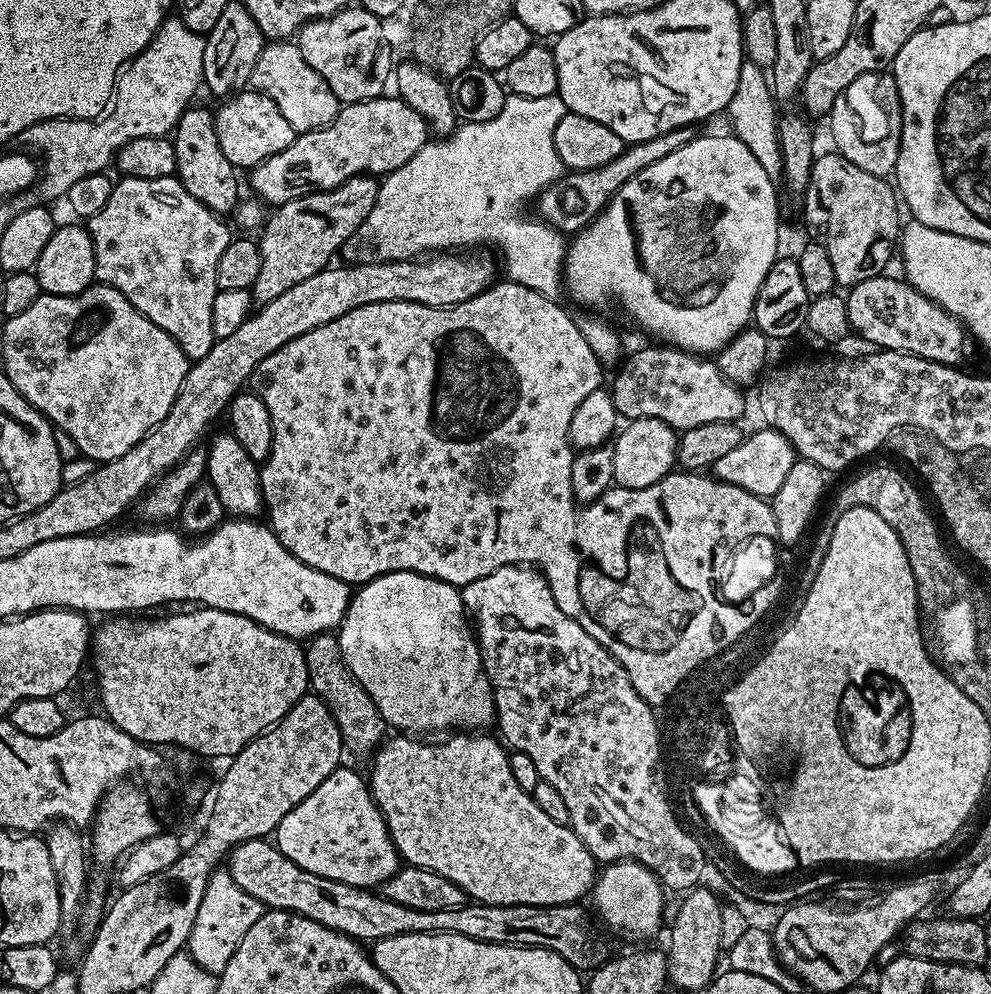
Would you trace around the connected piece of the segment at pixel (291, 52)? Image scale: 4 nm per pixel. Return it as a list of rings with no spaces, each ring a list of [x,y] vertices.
[[[268,42],[265,43],[262,54],[258,54],[258,62],[254,66],[251,87],[258,92],[265,92],[282,110],[282,118],[290,122],[296,133],[318,130],[326,126],[341,110],[342,102],[326,86],[322,74],[314,70],[302,58],[302,50],[295,42]]]

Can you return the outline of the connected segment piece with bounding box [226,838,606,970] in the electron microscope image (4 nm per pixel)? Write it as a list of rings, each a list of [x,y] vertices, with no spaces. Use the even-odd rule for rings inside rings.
[[[271,839],[251,840],[236,845],[226,857],[226,870],[234,878],[234,882],[246,894],[258,898],[265,909],[286,910],[294,914],[302,914],[302,918],[310,918],[322,926],[335,932],[346,934],[351,940],[361,942],[375,942],[382,938],[394,938],[402,934],[462,934],[466,938],[474,938],[478,942],[491,944],[521,944],[524,948],[541,948],[550,950],[561,956],[565,962],[577,970],[592,970],[605,959],[606,953],[600,949],[600,944],[592,940],[592,924],[586,913],[580,909],[579,903],[551,904],[550,906],[494,906],[479,902],[465,902],[454,910],[410,910],[410,906],[402,906],[399,902],[390,902],[383,894],[376,890],[350,886],[346,882],[338,882],[334,878],[322,878],[322,874],[310,874],[310,870],[302,870],[286,854],[282,854]]]

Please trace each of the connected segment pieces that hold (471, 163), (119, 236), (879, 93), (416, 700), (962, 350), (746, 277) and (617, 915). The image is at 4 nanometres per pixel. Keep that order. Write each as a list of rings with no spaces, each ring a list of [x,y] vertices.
[[[509,95],[504,101],[502,110],[490,122],[474,122],[473,124],[461,123],[456,131],[447,138],[437,139],[435,142],[429,142],[410,158],[398,170],[387,173],[380,180],[380,189],[378,190],[378,202],[374,202],[374,210],[370,210],[368,221],[363,224],[356,234],[348,239],[348,243],[342,249],[343,259],[348,262],[359,262],[370,264],[373,261],[381,260],[411,260],[413,258],[423,257],[425,254],[443,254],[453,250],[476,250],[479,244],[497,244],[500,247],[499,259],[502,261],[502,268],[508,271],[507,279],[513,284],[521,284],[530,290],[534,290],[543,296],[553,298],[559,297],[562,292],[564,282],[564,258],[566,255],[566,236],[565,233],[555,230],[543,230],[544,232],[520,232],[524,224],[519,220],[520,211],[524,208],[524,203],[535,201],[536,197],[549,188],[552,184],[557,183],[565,175],[566,169],[564,163],[558,158],[558,150],[554,150],[554,126],[564,117],[565,106],[560,95],[547,96],[546,98],[522,98],[521,96]]]
[[[125,176],[113,183],[112,193],[106,202],[106,206],[102,206],[102,210],[98,210],[98,214],[94,214],[86,222],[86,227],[94,246],[94,258],[96,259],[95,279],[99,283],[108,284],[114,290],[118,290],[143,316],[150,318],[150,322],[154,322],[154,326],[166,330],[166,334],[170,334],[170,338],[174,338],[174,342],[178,342],[178,346],[182,346],[182,350],[188,355],[189,361],[192,362],[206,358],[206,354],[210,354],[210,346],[214,346],[214,342],[217,339],[214,334],[214,322],[212,321],[214,298],[218,291],[216,287],[216,267],[218,266],[218,258],[222,258],[222,250],[226,250],[226,246],[234,238],[234,232],[231,232],[224,225],[224,220],[225,217],[223,215],[211,212],[206,206],[202,206],[202,202],[198,202],[198,198],[194,198],[194,194],[190,194],[186,190],[186,186],[182,186],[182,182],[176,176],[167,176],[166,178]]]
[[[871,72],[862,78],[854,78],[842,94],[842,99],[834,102],[830,113],[832,120],[832,140],[835,151],[839,152],[854,166],[866,170],[866,174],[891,177],[896,171],[898,150],[900,149],[900,127],[902,126],[902,106],[896,89],[896,79],[891,74]]]
[[[391,572],[385,576],[374,578],[368,584],[359,585],[354,595],[348,601],[348,609],[338,629],[340,649],[344,655],[346,666],[354,674],[356,681],[370,694],[374,706],[382,714],[385,725],[392,724],[404,734],[424,734],[420,732],[436,732],[439,728],[448,730],[484,730],[494,720],[494,705],[492,703],[492,687],[484,672],[484,664],[480,661],[480,646],[470,627],[469,617],[464,611],[464,600],[460,597],[460,588],[455,584],[447,584],[417,572]]]
[[[881,274],[874,278],[866,278],[866,282],[858,282],[858,286],[847,289],[848,317],[852,323],[852,332],[860,335],[864,340],[869,340],[877,349],[886,352],[905,352],[939,364],[963,365],[964,355],[968,352],[968,344],[970,345],[970,337],[958,317],[952,316],[945,308],[926,298],[907,280],[903,278],[895,280],[888,275]]]
[[[731,134],[697,135],[686,146],[674,150],[674,154],[666,154],[662,162],[646,166],[646,170],[634,174],[634,178],[623,184],[612,195],[612,200],[620,202],[618,210],[622,208],[622,196],[632,206],[646,261],[644,271],[649,277],[666,276],[662,282],[666,292],[659,291],[651,282],[631,289],[634,293],[635,327],[642,330],[642,322],[636,321],[646,320],[656,326],[655,338],[658,326],[662,334],[688,334],[690,328],[686,326],[692,322],[694,354],[715,354],[743,328],[749,327],[758,290],[762,282],[766,282],[766,274],[770,274],[770,266],[774,266],[778,258],[780,204],[776,201],[776,188],[766,170],[762,170],[754,159],[754,154],[750,154],[737,136]]]
[[[617,860],[599,869],[590,901],[606,927],[621,932],[628,940],[644,940],[660,928],[660,919],[664,916],[664,895],[666,892],[660,879],[649,868],[637,860]]]

